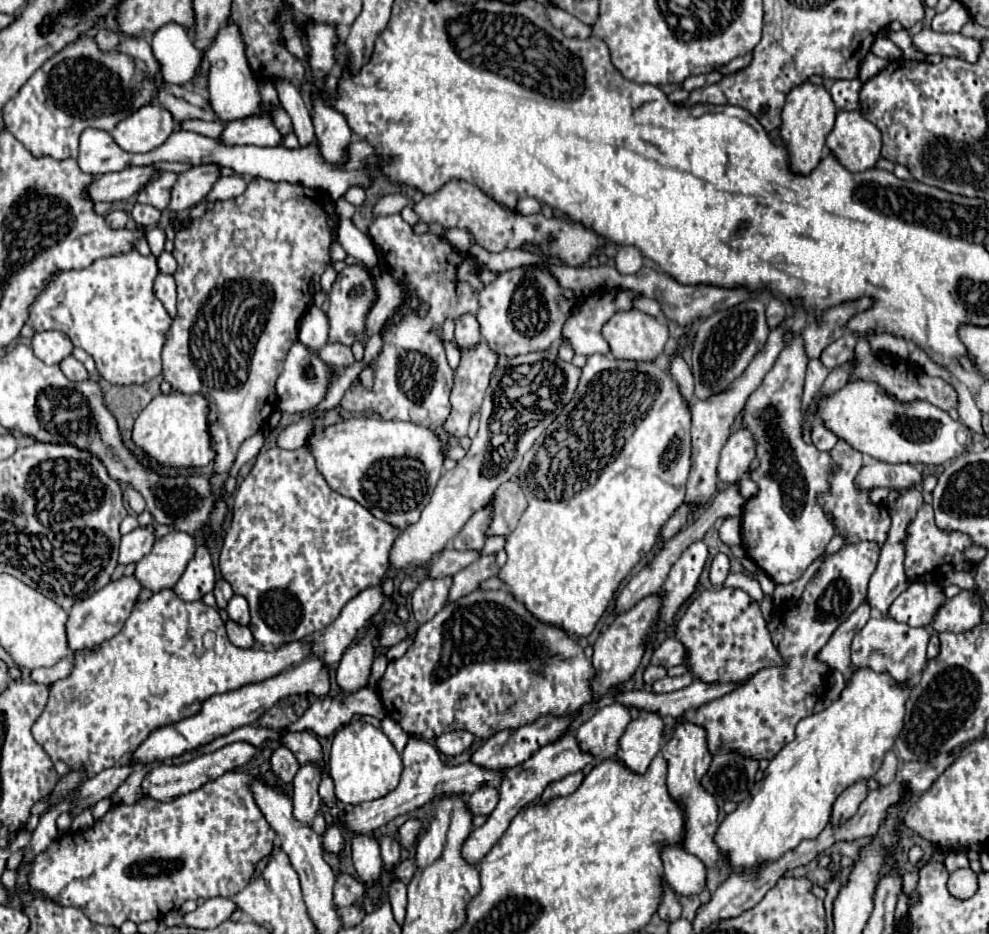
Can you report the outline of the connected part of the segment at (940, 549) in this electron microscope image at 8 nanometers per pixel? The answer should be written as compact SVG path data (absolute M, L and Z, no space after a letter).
M923 503L917 511L917 517L907 527L905 539L905 575L909 581L919 581L919 571L923 581L941 581L945 571L969 571L973 565L963 563L963 549L971 545L971 539L965 533L945 533L935 525L931 505Z

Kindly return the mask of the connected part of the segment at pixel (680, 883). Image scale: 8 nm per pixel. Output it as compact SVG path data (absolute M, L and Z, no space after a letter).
M667 847L663 849L661 857L665 867L665 881L673 887L675 893L691 897L705 889L707 869L695 855L681 847Z

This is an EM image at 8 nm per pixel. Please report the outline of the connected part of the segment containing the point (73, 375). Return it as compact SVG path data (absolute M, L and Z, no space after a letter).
M67 357L61 361L61 371L67 375L67 379L71 381L87 381L89 373L83 367L83 363L79 363L75 357Z

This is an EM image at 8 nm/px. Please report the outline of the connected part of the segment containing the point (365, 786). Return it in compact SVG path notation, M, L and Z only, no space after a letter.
M357 719L349 721L335 733L329 755L329 773L335 781L335 795L341 803L357 805L387 795L397 787L401 771L401 755L381 729Z

